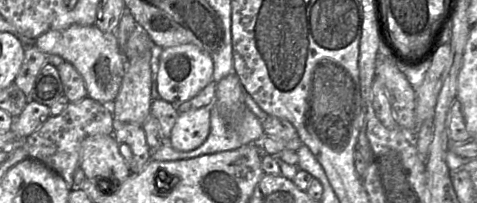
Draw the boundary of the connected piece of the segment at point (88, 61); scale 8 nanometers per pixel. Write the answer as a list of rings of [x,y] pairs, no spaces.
[[[71,25],[41,34],[35,38],[34,45],[45,54],[58,55],[72,64],[82,76],[87,96],[91,99],[104,105],[117,97],[128,61],[124,58],[113,32],[102,32],[95,25]]]

